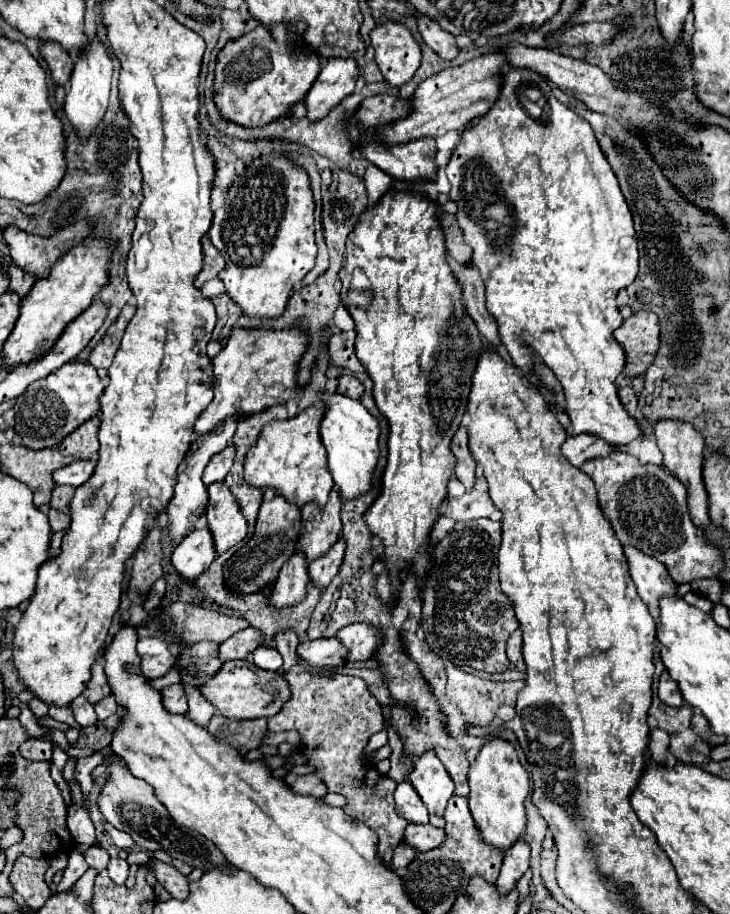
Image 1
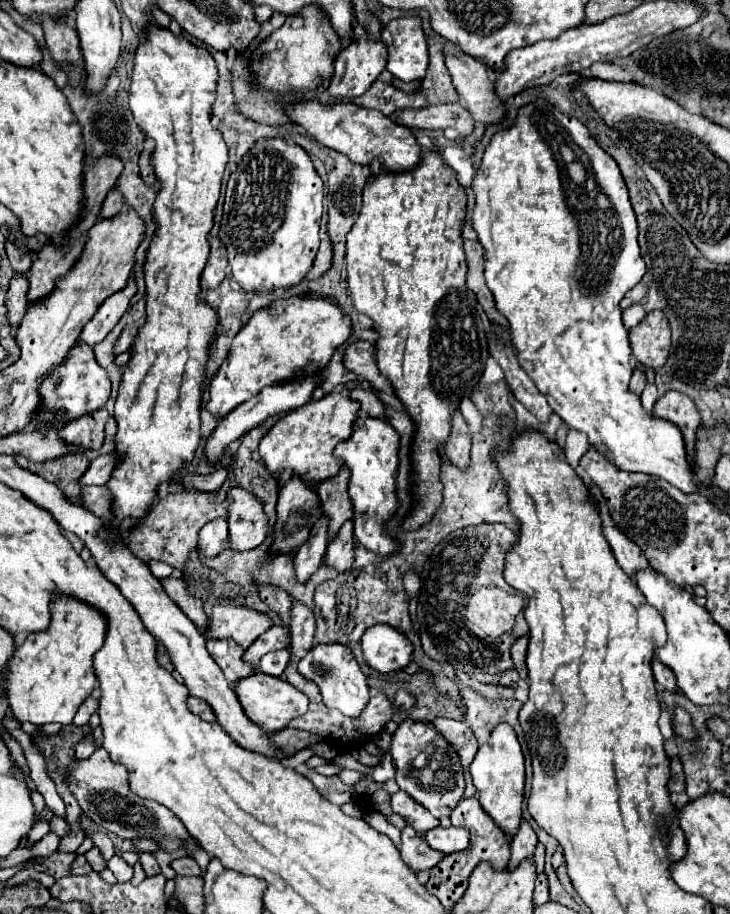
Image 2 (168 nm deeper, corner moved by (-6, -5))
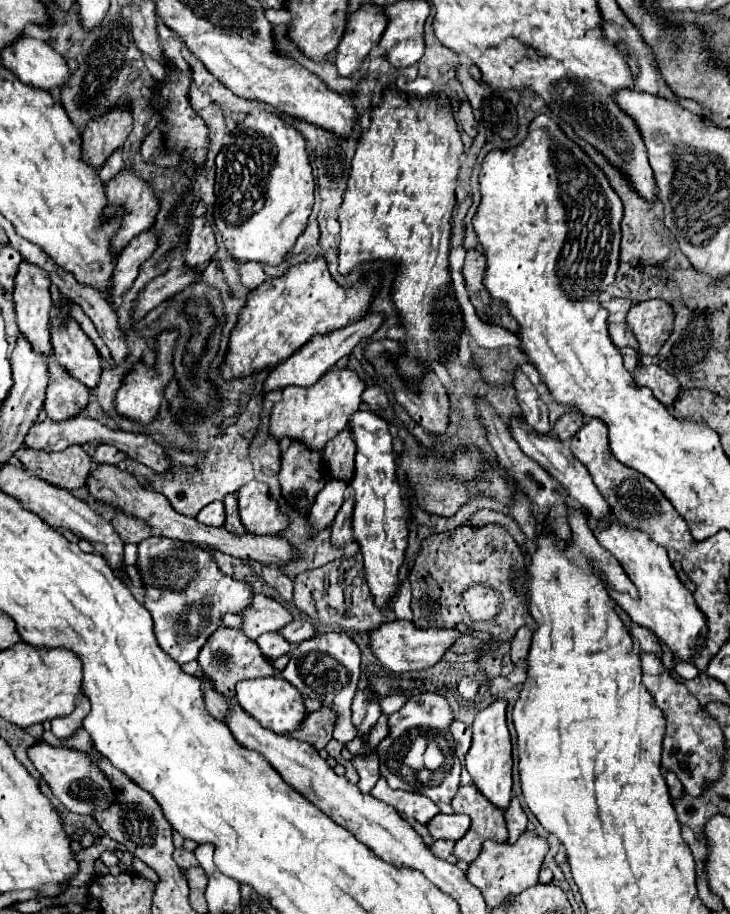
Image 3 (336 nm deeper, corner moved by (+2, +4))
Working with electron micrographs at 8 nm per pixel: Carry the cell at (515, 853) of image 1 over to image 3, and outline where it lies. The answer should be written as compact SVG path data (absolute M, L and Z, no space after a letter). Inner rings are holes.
M512 798L508 810L504 812L504 818L506 818L506 824L508 824L508 832L510 832L508 842L514 844L520 838L520 834L526 830L526 822L528 822L518 798Z

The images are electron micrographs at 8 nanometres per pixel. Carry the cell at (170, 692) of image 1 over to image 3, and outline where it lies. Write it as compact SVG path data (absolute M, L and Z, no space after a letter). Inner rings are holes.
M204 686L204 704L206 704L206 710L218 718L218 720L224 720L226 718L226 710L228 710L228 702L222 698L222 694L218 694L212 686Z

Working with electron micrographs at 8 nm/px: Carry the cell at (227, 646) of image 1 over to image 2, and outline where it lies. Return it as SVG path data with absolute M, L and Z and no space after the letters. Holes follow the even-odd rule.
M274 625L266 633L262 633L262 637L258 637L258 641L254 641L254 645L250 645L250 649L246 649L244 657L250 663L258 663L262 659L262 655L266 655L270 651L278 651L278 649L288 649L288 647L290 647L288 629Z

